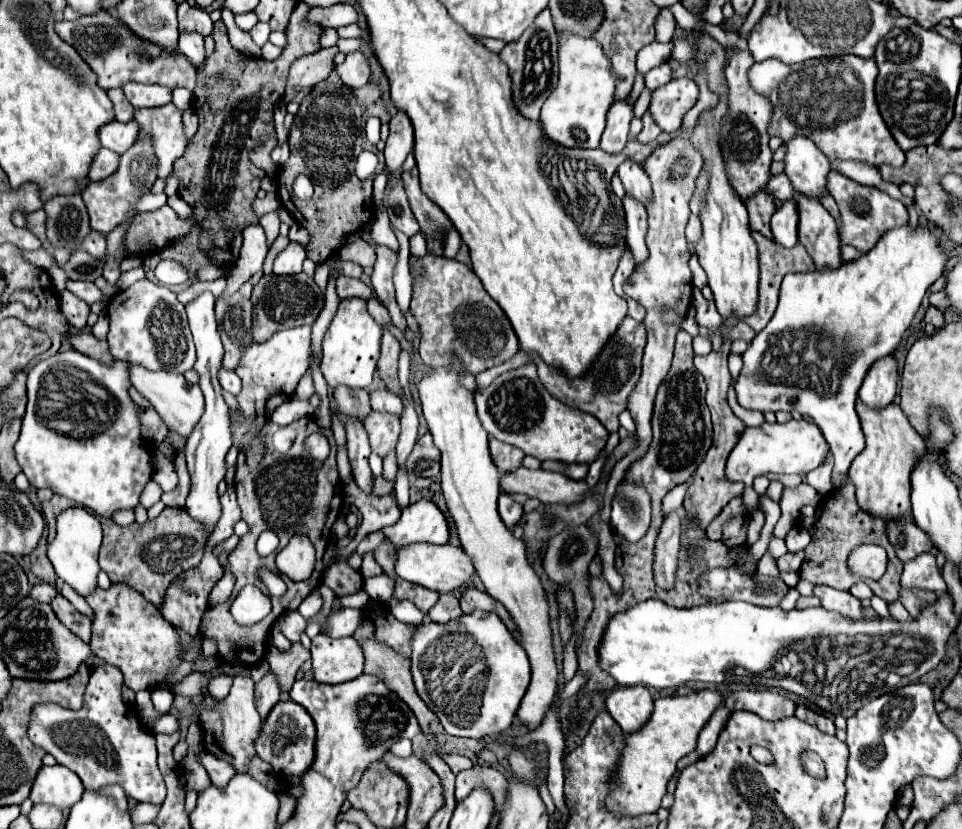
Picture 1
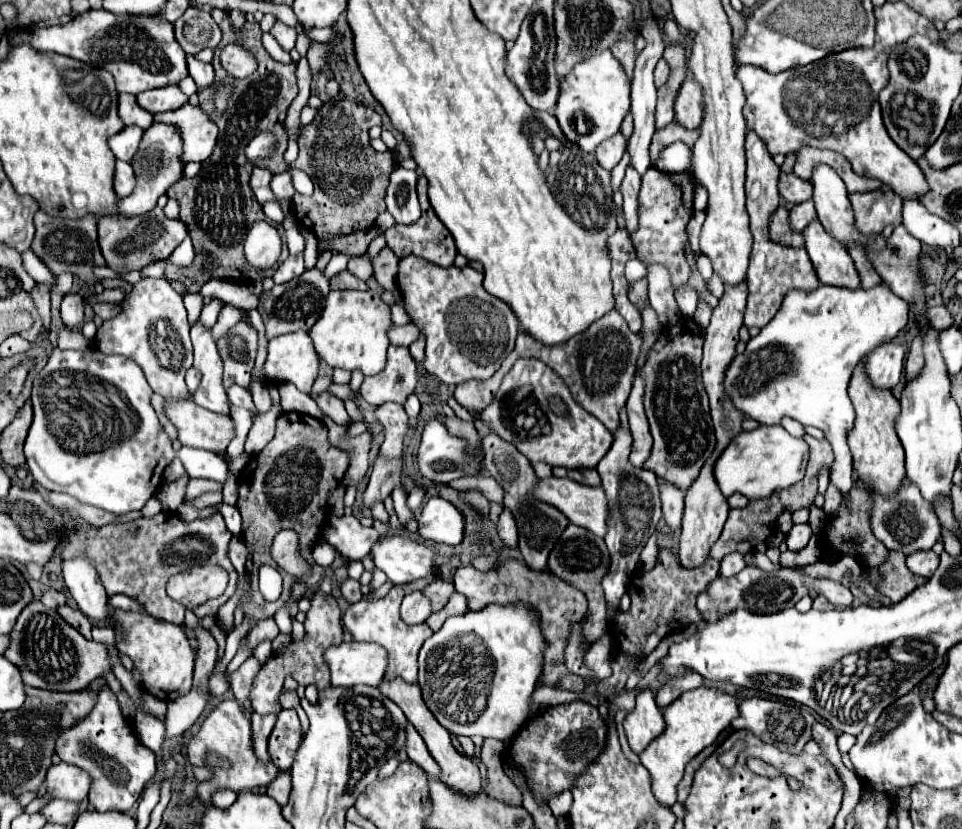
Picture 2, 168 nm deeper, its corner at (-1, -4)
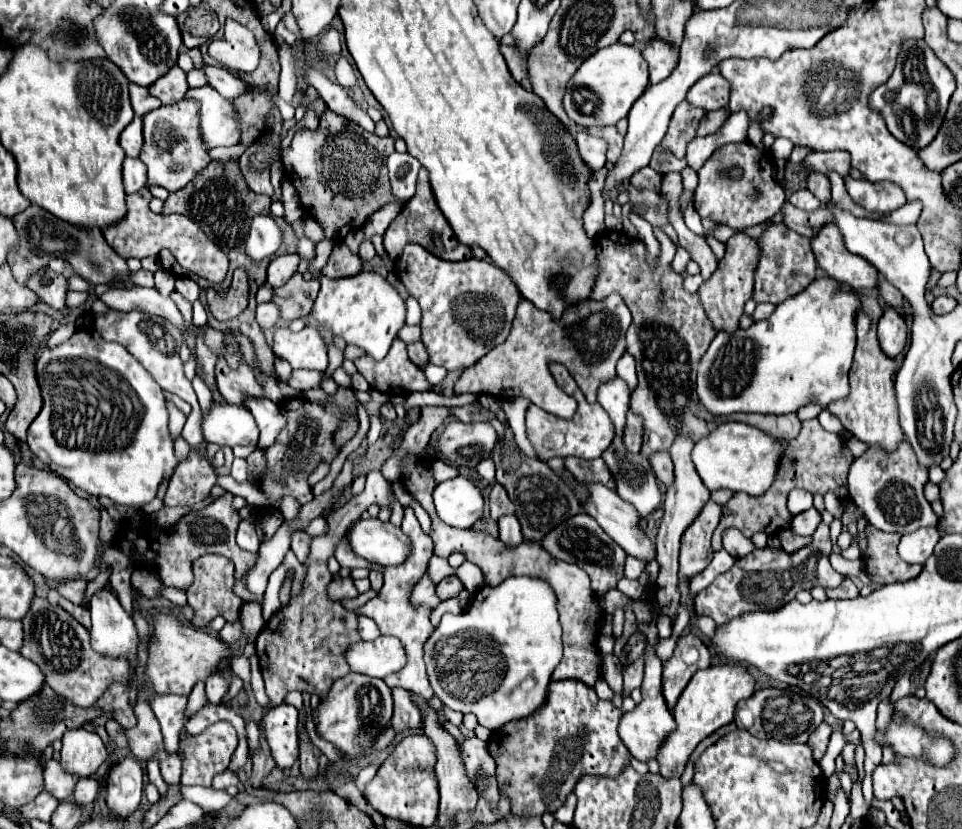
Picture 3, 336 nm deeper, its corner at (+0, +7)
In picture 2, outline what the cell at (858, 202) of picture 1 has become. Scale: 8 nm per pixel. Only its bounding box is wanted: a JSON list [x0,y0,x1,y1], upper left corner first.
[848,190,902,234]

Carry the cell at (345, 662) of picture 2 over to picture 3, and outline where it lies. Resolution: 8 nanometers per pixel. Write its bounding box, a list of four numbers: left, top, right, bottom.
[345,637,405,679]

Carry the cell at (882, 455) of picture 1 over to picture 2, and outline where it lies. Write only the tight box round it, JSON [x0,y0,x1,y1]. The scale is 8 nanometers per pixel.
[848,360,906,496]

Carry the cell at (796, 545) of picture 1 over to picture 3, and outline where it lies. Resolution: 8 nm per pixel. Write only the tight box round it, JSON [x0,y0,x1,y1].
[791,507,821,535]

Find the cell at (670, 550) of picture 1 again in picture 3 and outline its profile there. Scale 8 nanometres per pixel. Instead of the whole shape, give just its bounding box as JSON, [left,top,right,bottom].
[649,453,675,487]

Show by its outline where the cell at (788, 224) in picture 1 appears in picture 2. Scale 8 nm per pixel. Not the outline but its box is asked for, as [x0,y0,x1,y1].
[790,200,816,232]

